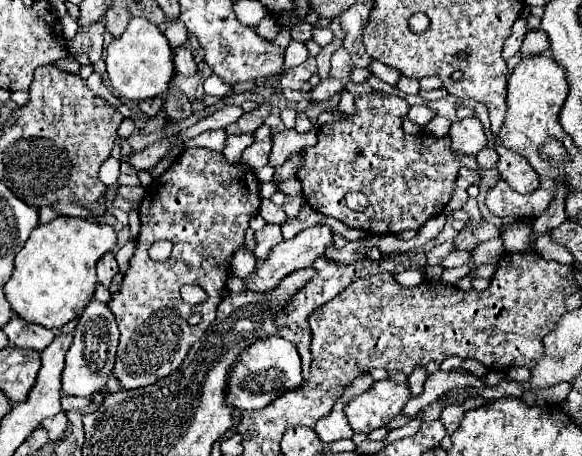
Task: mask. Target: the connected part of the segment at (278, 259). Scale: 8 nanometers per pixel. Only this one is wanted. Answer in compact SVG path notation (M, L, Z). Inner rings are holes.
M312 226L304 232L300 232L296 238L292 240L284 240L280 244L276 244L268 256L262 260L262 258L256 258L256 270L244 278L244 290L246 292L270 292L274 290L282 278L290 276L292 272L296 270L302 270L302 268L308 268L312 266L312 262L324 254L326 246L332 242L332 230L330 226Z

